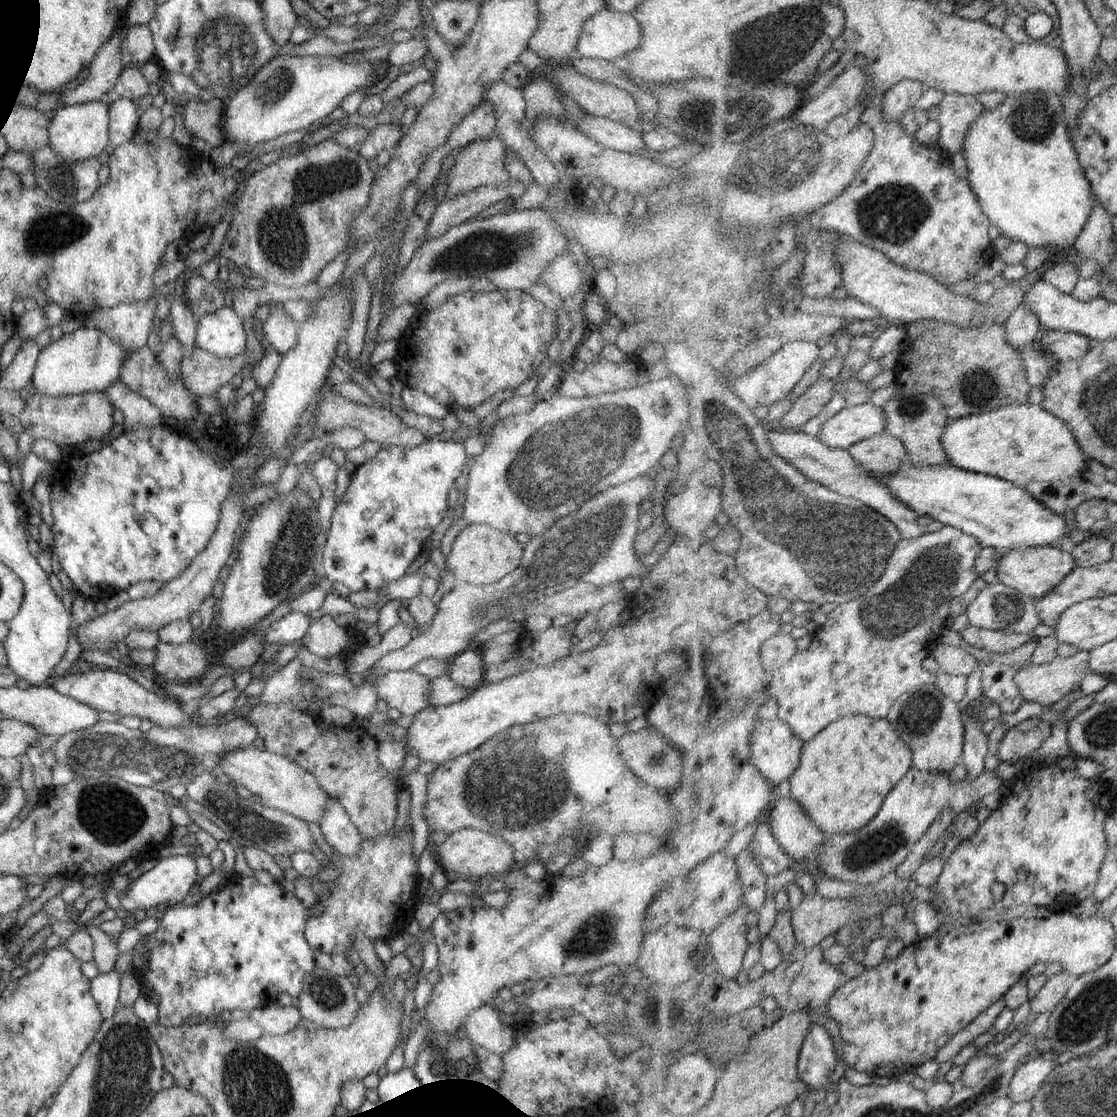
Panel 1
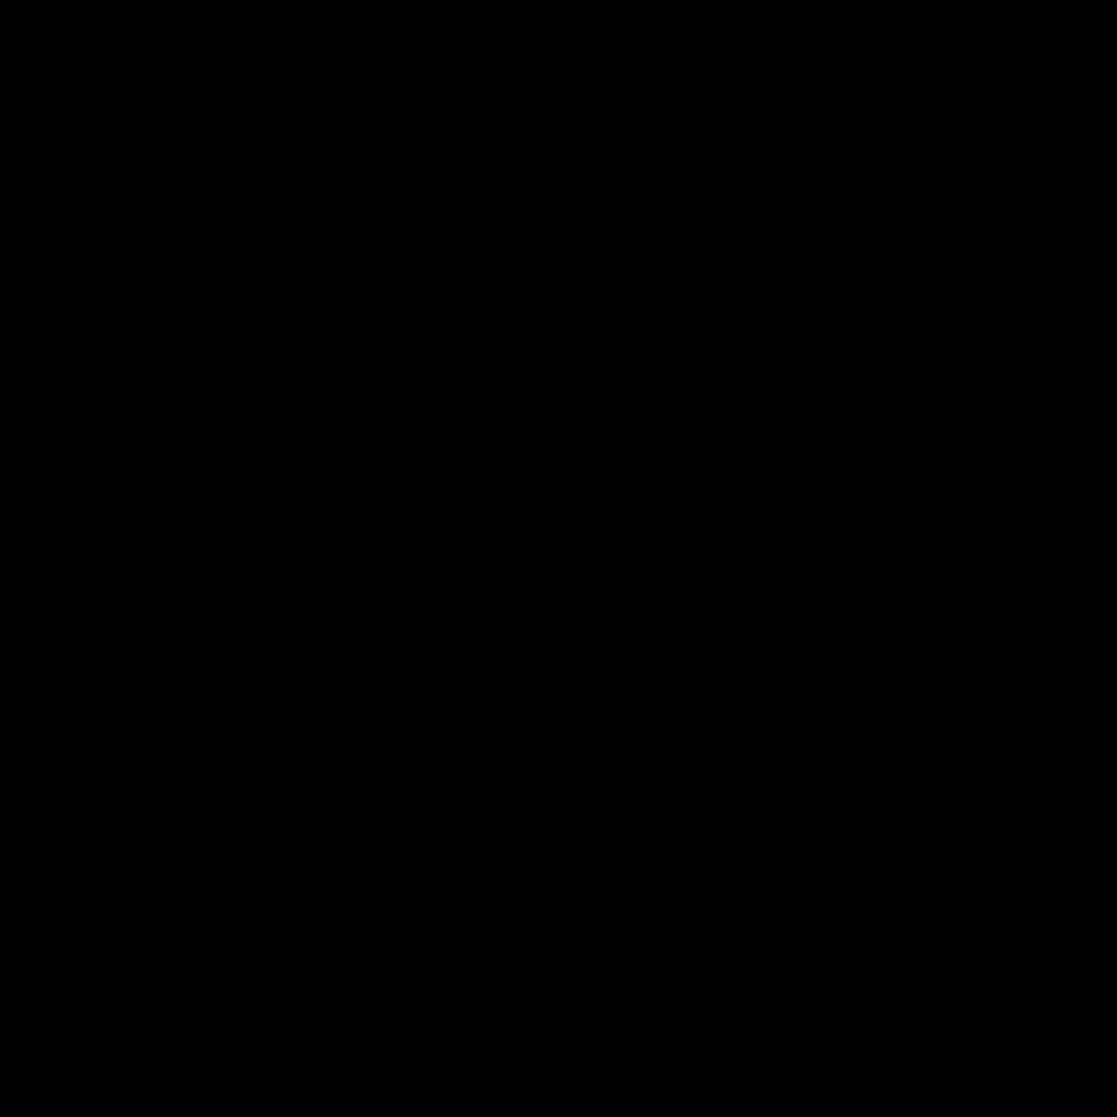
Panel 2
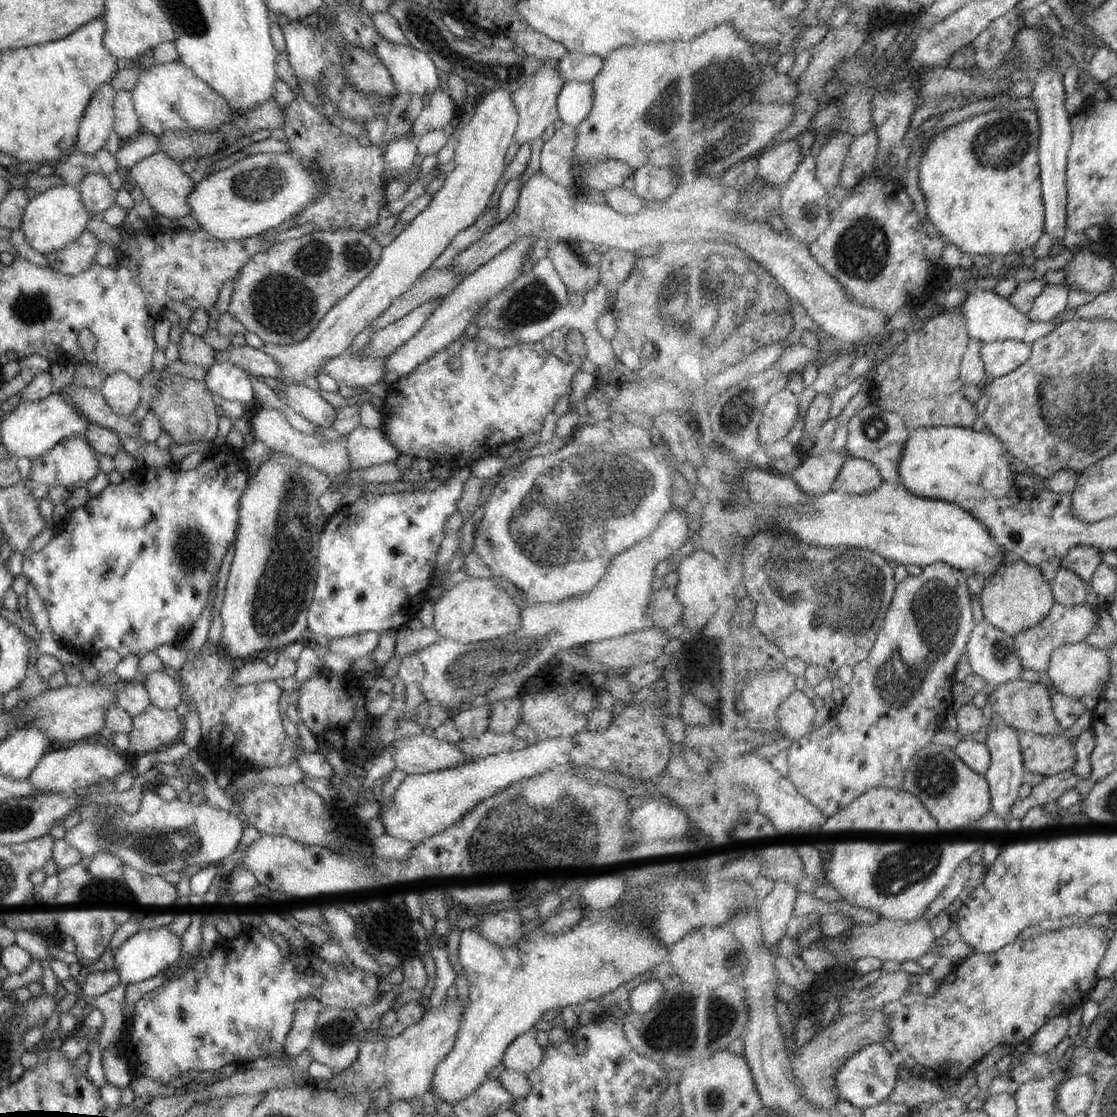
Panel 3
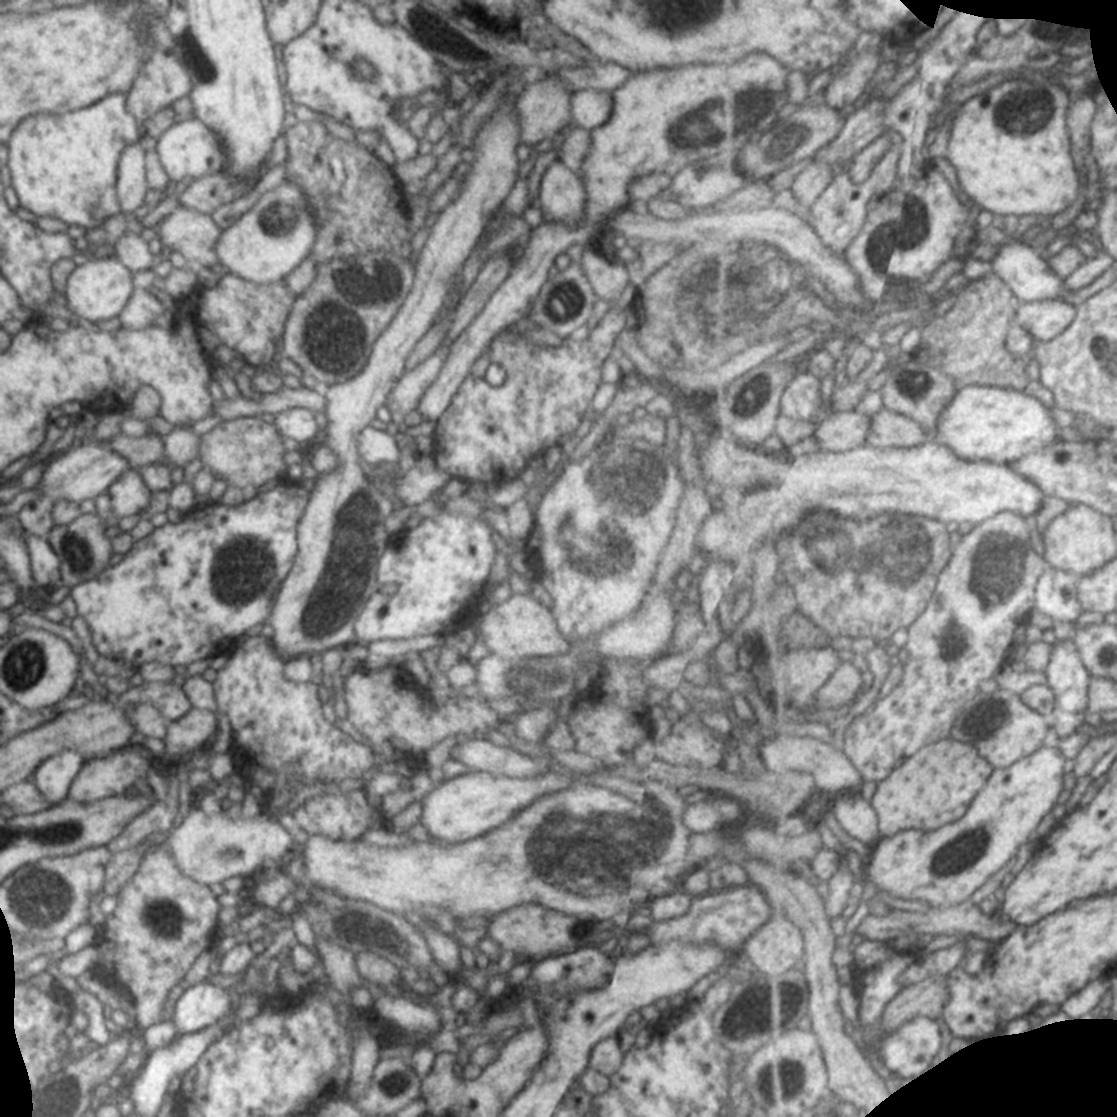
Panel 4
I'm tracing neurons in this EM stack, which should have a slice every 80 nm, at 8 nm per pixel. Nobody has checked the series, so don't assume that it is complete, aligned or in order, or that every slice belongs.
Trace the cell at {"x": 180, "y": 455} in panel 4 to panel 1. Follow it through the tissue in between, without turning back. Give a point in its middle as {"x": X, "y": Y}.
{"x": 132, "y": 325}

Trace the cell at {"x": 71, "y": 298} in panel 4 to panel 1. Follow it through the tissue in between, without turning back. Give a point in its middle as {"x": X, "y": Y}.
{"x": 81, "y": 131}

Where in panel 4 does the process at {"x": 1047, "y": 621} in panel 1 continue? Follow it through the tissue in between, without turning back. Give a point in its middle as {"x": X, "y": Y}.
{"x": 1099, "y": 591}

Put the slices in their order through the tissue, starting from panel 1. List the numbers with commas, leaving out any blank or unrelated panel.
1, 3, 4

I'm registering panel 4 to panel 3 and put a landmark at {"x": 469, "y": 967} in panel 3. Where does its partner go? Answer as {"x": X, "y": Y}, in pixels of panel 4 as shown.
{"x": 541, "y": 1007}

